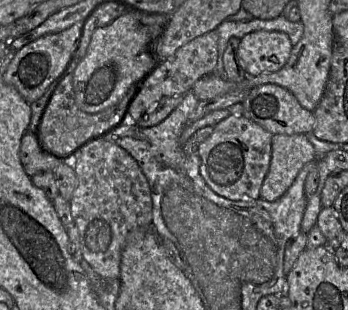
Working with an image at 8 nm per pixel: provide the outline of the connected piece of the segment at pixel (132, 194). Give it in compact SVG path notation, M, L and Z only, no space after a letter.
M104 137L91 139L80 147L70 162L77 177L70 207L79 230L83 259L102 279L117 280L128 234L137 229L152 228L152 198L148 181L128 152Z

